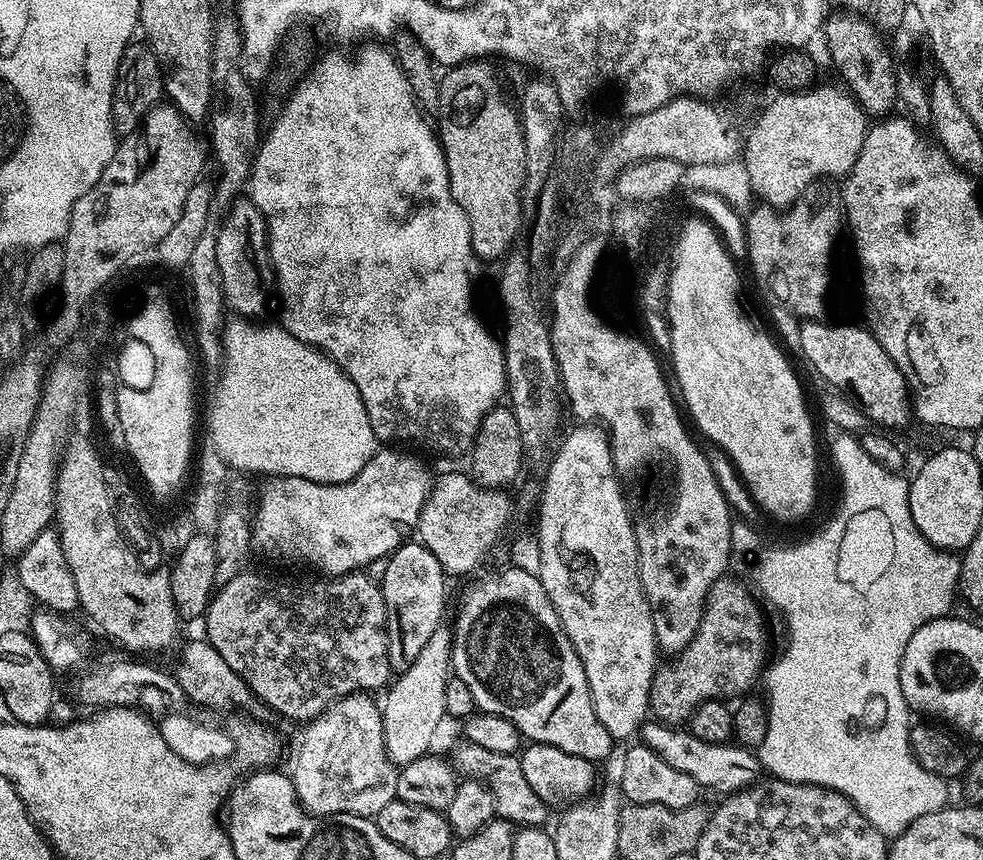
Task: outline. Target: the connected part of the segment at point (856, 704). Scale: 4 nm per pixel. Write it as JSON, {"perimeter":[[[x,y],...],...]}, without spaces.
{"perimeter":[[[840,434],[832,444],[832,460],[840,471],[840,484],[844,487],[844,497],[841,498],[841,508],[837,510],[836,517],[821,530],[817,536],[796,544],[793,548],[772,548],[769,552],[759,552],[760,536],[755,532],[751,523],[736,522],[732,526],[732,556],[735,559],[744,560],[748,572],[752,575],[754,583],[760,587],[759,595],[769,600],[774,607],[780,608],[784,620],[788,623],[788,645],[784,653],[771,661],[767,669],[768,696],[766,695],[766,707],[768,710],[768,729],[766,738],[762,738],[758,749],[759,767],[769,777],[777,780],[789,780],[799,784],[817,784],[823,788],[833,788],[850,800],[855,808],[877,828],[886,838],[900,836],[912,823],[926,814],[936,812],[945,807],[948,800],[949,781],[942,776],[935,776],[930,770],[920,765],[916,756],[910,750],[908,741],[908,729],[910,727],[910,709],[906,698],[902,694],[902,682],[900,681],[900,663],[902,654],[906,654],[906,642],[914,638],[914,634],[926,622],[938,620],[949,615],[952,608],[952,599],[958,596],[958,585],[960,582],[959,555],[951,551],[936,548],[923,536],[914,526],[914,518],[910,514],[908,505],[909,481],[903,480],[900,474],[884,468],[884,466],[870,455],[866,454],[860,445],[859,439],[852,434]]]}

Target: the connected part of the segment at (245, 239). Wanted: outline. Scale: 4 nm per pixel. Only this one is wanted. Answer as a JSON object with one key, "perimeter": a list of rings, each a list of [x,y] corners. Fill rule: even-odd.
{"perimeter":[[[241,198],[232,203],[228,215],[224,217],[217,233],[218,238],[218,270],[222,270],[222,290],[224,302],[229,309],[233,308],[240,318],[256,318],[268,300],[268,288],[264,283],[273,279],[271,267],[260,264],[240,264],[240,244],[249,244],[260,254],[268,250],[268,228],[264,224],[264,216],[252,205],[251,199]]]}

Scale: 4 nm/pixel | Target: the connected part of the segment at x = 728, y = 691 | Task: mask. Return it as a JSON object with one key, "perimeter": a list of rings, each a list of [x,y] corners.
{"perimeter":[[[721,576],[712,584],[704,601],[703,615],[695,636],[674,659],[671,659],[674,661],[666,665],[663,663],[653,673],[649,711],[657,721],[671,726],[681,725],[691,719],[693,710],[702,702],[731,700],[730,698],[736,695],[739,697],[755,682],[759,674],[761,677],[769,659],[766,622],[756,602],[757,597],[754,594],[753,597],[740,581],[730,577]]]}

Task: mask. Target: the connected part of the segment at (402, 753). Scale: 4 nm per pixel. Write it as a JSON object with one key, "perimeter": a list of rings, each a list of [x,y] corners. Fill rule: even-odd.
{"perimeter":[[[447,626],[434,630],[434,634],[430,634],[430,642],[426,642],[426,646],[422,646],[418,658],[414,658],[414,666],[410,666],[410,670],[399,673],[387,685],[386,691],[383,693],[385,696],[384,700],[382,699],[380,717],[382,718],[384,745],[386,754],[397,766],[409,764],[414,762],[414,758],[425,755],[431,749],[428,747],[431,746],[432,739],[435,738],[436,731],[440,728],[440,723],[446,720],[444,707],[446,706],[446,682],[452,672],[452,633],[453,629],[447,628]]]}

